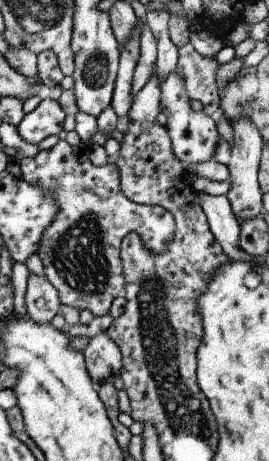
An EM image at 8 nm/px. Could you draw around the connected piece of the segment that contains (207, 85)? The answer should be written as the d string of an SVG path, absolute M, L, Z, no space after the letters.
M191 44L179 49L175 71L182 75L186 97L200 101L206 116L217 117L220 112L219 89L216 87L218 65L217 57L204 57Z

